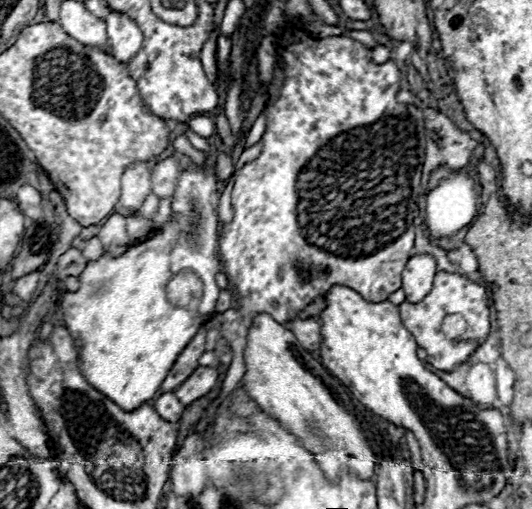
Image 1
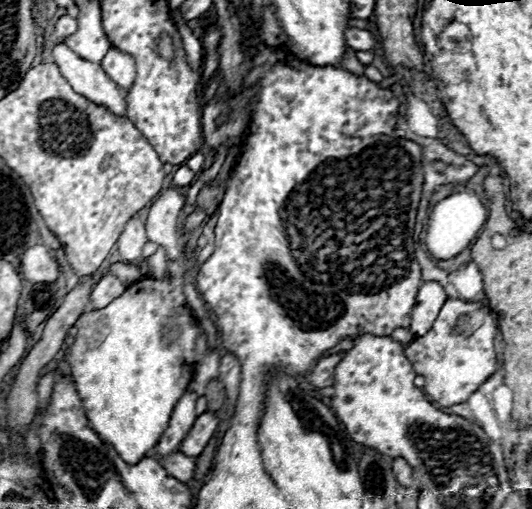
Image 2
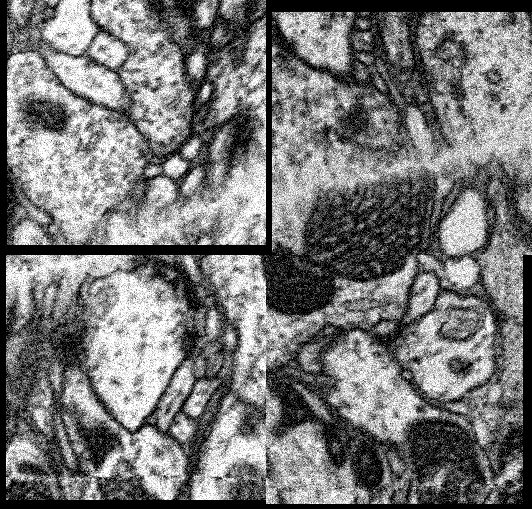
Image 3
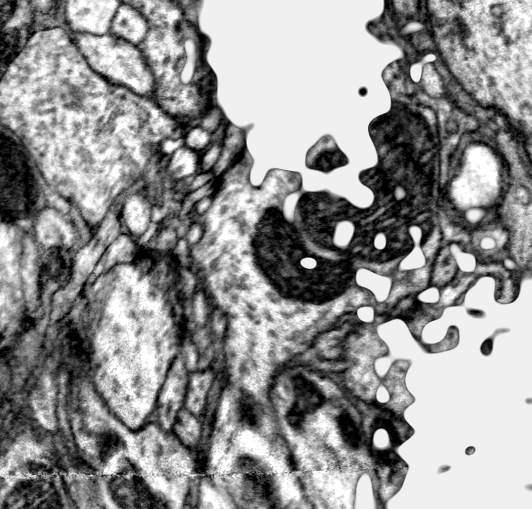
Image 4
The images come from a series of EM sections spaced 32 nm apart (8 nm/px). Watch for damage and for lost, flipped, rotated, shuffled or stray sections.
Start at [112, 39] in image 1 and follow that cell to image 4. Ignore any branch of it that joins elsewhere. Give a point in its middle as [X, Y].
[130, 26]

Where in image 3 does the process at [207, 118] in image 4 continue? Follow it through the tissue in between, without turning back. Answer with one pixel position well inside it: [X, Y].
[189, 151]

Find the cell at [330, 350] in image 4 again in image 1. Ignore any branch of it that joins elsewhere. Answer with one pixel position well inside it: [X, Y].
[308, 332]

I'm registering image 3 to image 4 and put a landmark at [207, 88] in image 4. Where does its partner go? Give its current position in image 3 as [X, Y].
[188, 112]

